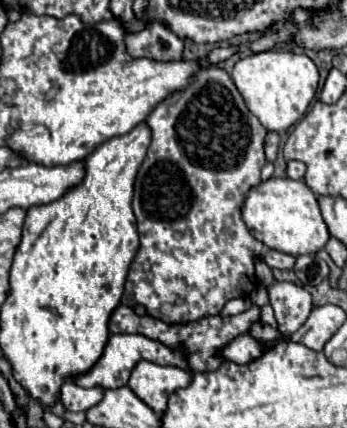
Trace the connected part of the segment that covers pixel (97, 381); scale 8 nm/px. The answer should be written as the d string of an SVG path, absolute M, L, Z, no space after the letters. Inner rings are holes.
M110 335L102 357L94 363L92 369L88 369L82 375L70 377L70 381L74 381L76 385L82 387L104 387L104 389L116 389L128 383L128 377L134 369L134 365L138 361L152 361L158 365L174 365L174 367L182 367L188 371L188 359L184 359L184 351L172 351L172 347L164 347L164 343L156 343L154 339L148 339L146 335Z

